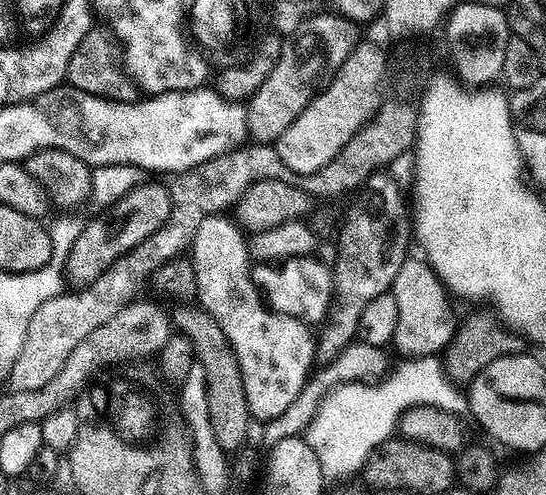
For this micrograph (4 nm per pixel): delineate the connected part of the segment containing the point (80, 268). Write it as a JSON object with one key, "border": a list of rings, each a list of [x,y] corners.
{"border":[[[143,182],[137,188],[117,197],[113,203],[115,204],[107,212],[100,213],[95,220],[86,220],[82,224],[80,236],[73,243],[72,252],[67,258],[65,279],[75,289],[81,290],[96,282],[96,278],[100,278],[104,270],[114,265],[116,258],[128,254],[128,250],[140,246],[144,238],[156,234],[156,230],[160,230],[160,226],[168,222],[172,210],[170,190],[165,183]]]}

